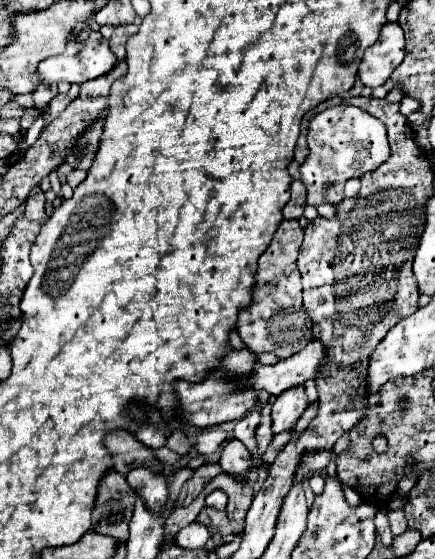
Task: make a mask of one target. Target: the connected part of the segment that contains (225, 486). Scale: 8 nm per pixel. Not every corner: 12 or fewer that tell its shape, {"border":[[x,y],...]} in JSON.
{"border":[[257,458],[247,484],[219,474],[207,488],[221,488],[229,496],[227,516],[233,534],[245,528],[245,514],[255,494]]}

